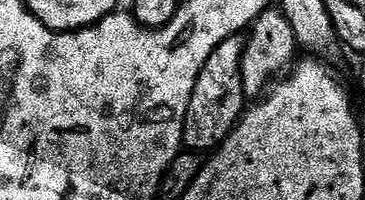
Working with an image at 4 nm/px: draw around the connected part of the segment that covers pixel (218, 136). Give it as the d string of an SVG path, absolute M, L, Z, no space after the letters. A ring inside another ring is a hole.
M237 37L222 41L210 61L202 69L190 97L190 109L184 122L184 147L197 153L208 153L227 139L246 110L246 96L242 89L240 62L244 56L245 40ZM205 151L205 152L204 152Z

